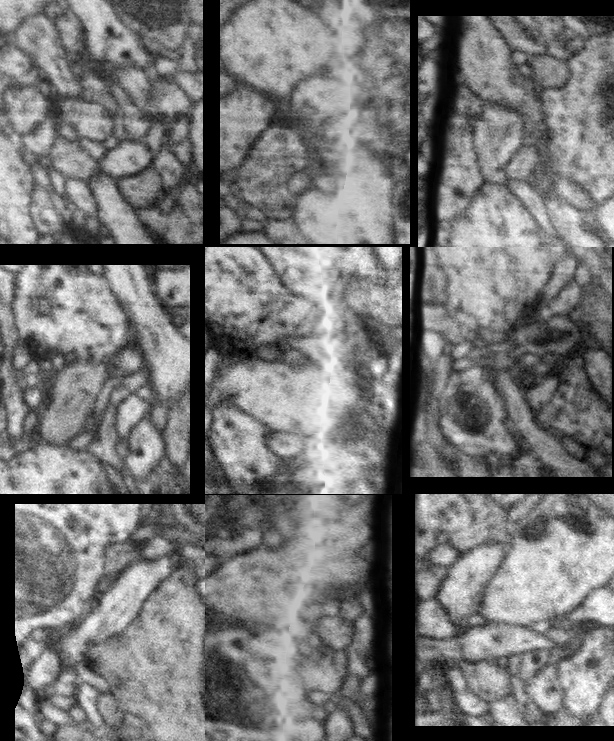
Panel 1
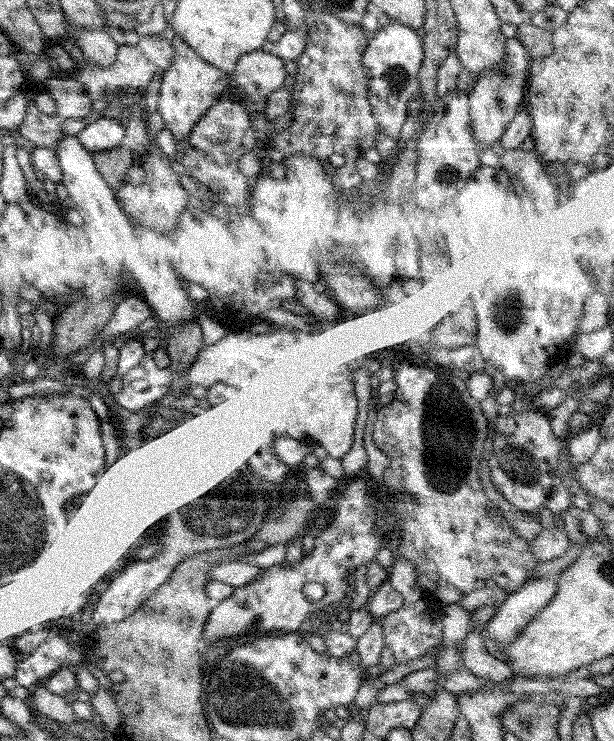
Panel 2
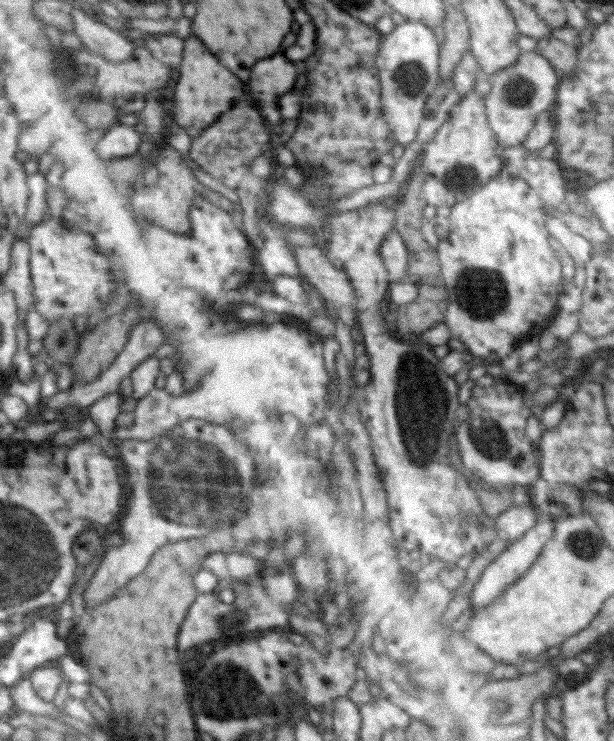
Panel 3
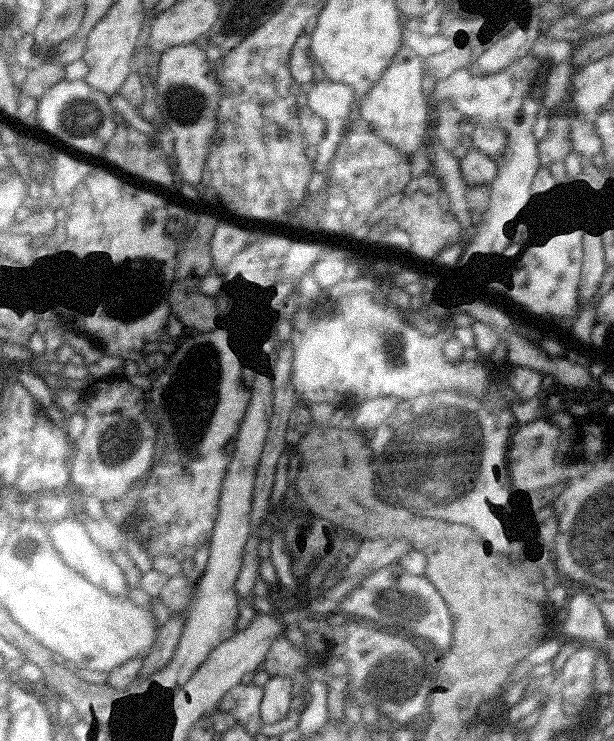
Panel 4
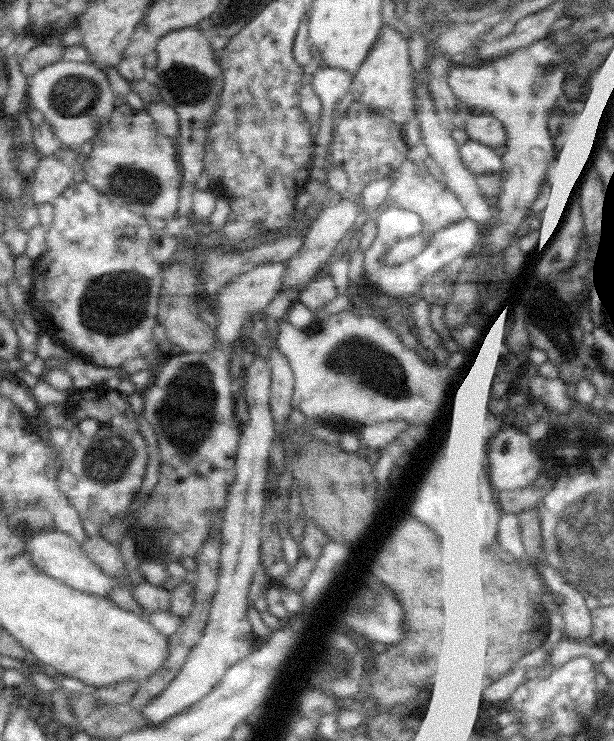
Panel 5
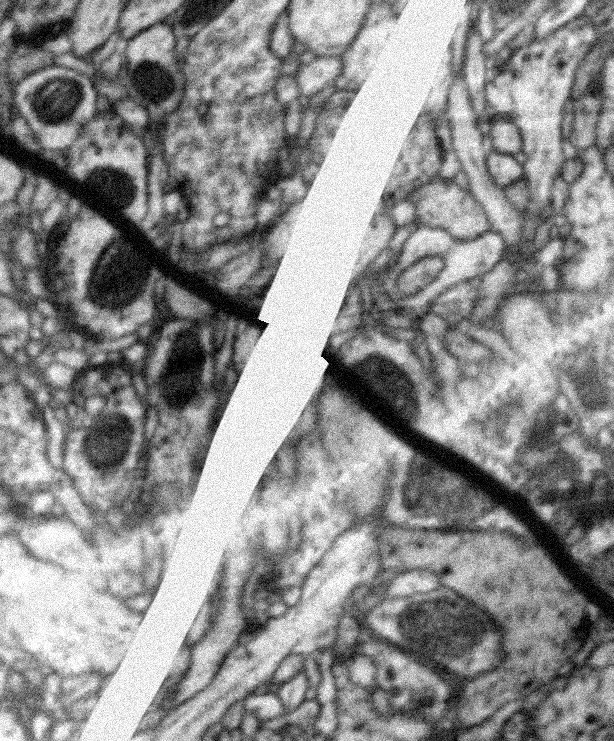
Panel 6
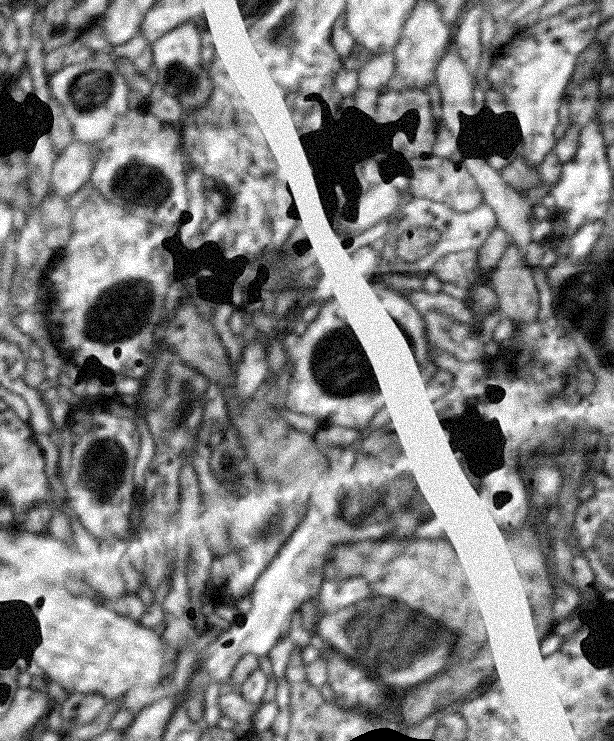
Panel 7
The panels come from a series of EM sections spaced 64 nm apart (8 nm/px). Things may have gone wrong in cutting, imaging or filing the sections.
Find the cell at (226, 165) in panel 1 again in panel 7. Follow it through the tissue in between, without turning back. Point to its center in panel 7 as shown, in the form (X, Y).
(424, 38)

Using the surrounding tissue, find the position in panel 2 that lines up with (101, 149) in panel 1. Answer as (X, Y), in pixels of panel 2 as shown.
(74, 124)

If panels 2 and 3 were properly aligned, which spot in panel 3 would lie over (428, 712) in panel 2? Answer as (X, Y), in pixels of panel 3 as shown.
(419, 714)

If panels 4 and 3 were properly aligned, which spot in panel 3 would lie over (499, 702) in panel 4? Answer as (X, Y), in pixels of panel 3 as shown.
(124, 720)

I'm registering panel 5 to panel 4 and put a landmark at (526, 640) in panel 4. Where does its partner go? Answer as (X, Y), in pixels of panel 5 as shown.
(519, 644)

